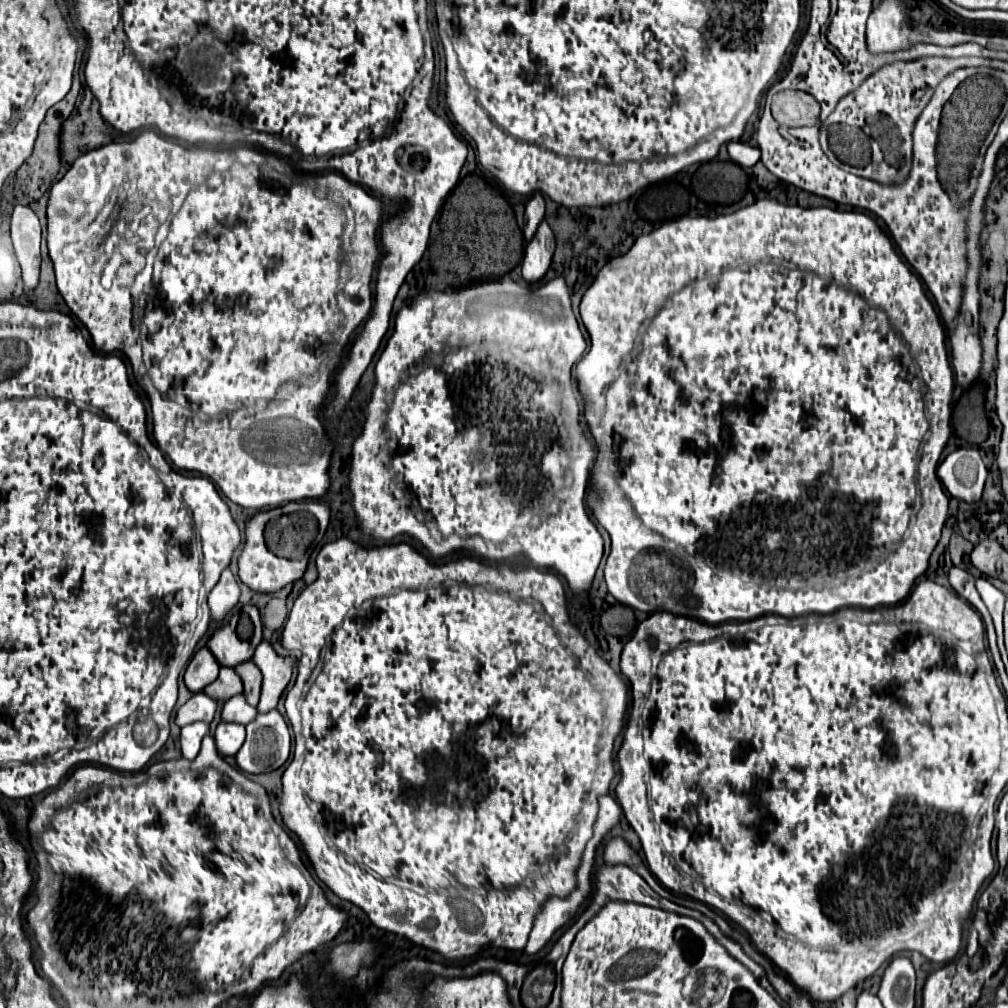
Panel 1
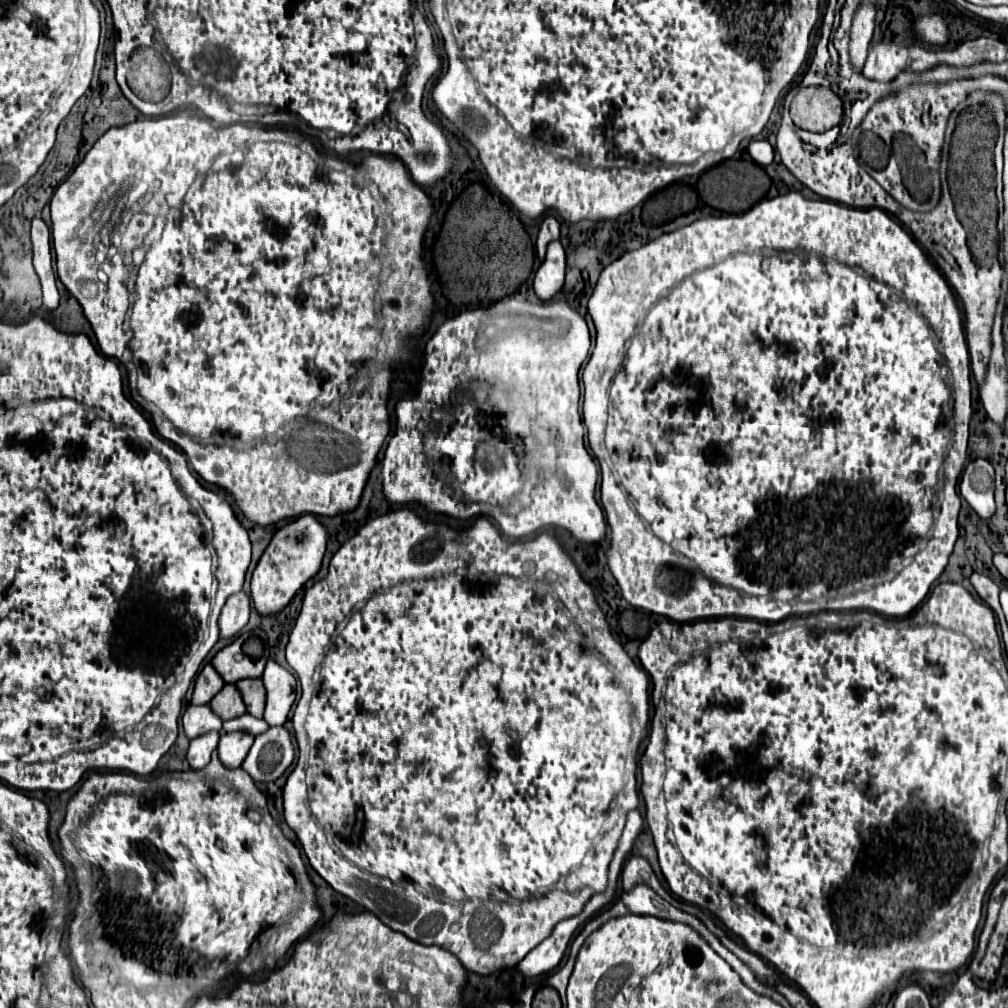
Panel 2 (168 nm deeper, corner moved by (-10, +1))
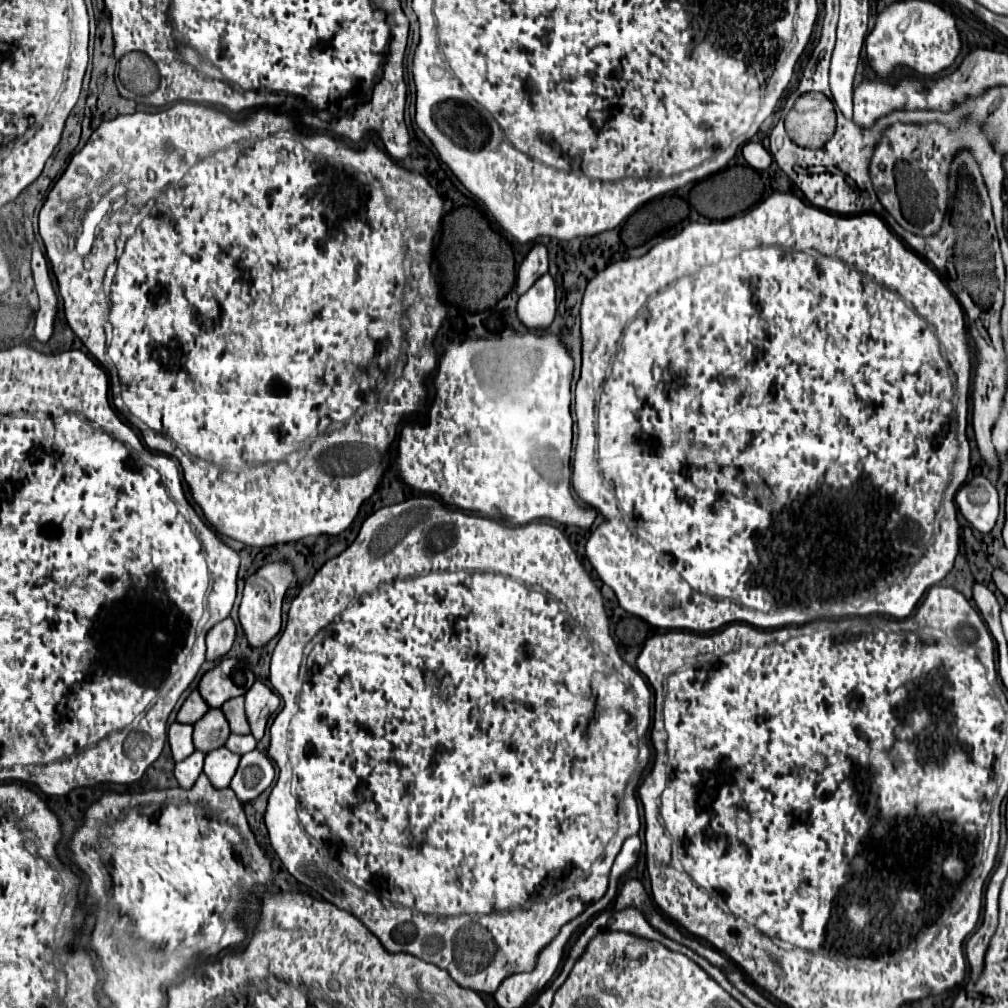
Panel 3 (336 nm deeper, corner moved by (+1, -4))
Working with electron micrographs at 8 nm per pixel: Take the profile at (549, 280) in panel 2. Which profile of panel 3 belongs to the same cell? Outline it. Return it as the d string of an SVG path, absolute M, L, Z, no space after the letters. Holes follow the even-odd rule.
M543 274L517 304L517 316L527 328L547 328L555 318L555 282Z

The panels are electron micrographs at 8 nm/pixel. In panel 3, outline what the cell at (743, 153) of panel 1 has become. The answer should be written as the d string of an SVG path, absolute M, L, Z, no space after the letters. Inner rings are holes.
M749 142L743 146L743 158L747 160L749 166L753 166L755 170L765 170L771 164L771 154L763 148L763 144L759 142Z

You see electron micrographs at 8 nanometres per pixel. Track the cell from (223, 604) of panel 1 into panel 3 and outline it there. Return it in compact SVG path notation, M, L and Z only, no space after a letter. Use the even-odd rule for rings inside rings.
M229 616L207 632L207 660L223 658L231 650L233 640L235 640L235 622Z

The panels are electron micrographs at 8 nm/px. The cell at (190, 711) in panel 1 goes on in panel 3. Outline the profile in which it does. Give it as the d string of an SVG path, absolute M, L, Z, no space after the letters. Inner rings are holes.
M173 722L169 726L169 744L173 750L173 758L175 762L185 760L193 750L193 726L191 724L181 724L181 722Z

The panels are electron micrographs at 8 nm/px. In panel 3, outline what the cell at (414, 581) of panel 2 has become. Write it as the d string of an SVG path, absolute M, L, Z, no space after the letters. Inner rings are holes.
M415 496L401 504L377 510L363 522L355 542L339 556L327 560L313 576L313 580L305 584L297 598L291 602L287 626L271 656L269 680L283 698L283 710L275 716L271 726L269 756L279 766L279 778L269 794L265 824L269 830L269 842L281 858L283 866L299 882L317 890L327 902L333 902L335 906L357 914L357 918L365 922L365 926L381 940L387 950L409 952L425 962L445 968L457 984L469 990L493 994L493 990L497 990L497 986L509 974L531 970L539 950L559 934L561 926L579 916L589 904L597 902L605 894L611 864L623 840L629 834L639 832L636 790L652 756L650 740L646 737L651 725L650 687L634 667L623 662L618 644L610 635L610 619L603 608L603 596L577 560L577 554L573 552L569 540L557 526L533 522L527 526L509 528L491 518L449 510L447 506L441 506L441 502L437 502L433 496ZM321 630L325 630L325 638L321 646L315 646L313 654L307 656L307 672L299 690L299 668L303 662L305 644ZM605 654L609 654L609 658L605 658ZM611 662L617 666L615 670ZM635 730L638 732L638 740ZM637 750L638 763L633 774ZM289 774L293 774L291 786ZM623 790L625 793L621 798ZM619 822L625 824L621 826L623 830L619 830ZM309 834L317 840L317 846L313 846L313 838L309 838ZM603 850L603 862L595 863L601 858ZM315 866L321 868L325 876L311 876L309 870ZM333 866L341 870L341 878L351 882L347 888L335 882L329 884L333 878L329 876L327 868L333 870ZM357 886L365 890L365 898L359 896L361 892ZM419 910L429 912L435 918L445 916L445 924L437 926L429 922ZM451 916L457 916L457 920L453 922ZM435 936L447 940L443 944L435 944Z

